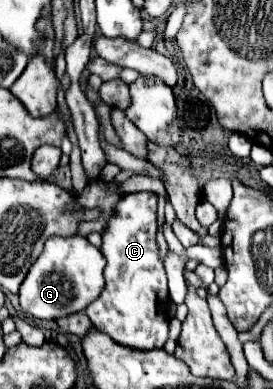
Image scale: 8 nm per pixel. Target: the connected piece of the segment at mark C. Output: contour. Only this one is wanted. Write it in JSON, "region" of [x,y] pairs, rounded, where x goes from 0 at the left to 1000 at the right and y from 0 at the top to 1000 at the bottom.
{"region":[[[535,491],[469,496],[454,512],[440,512],[374,604],[374,650],[388,661],[388,738],[366,763],[308,799],[359,851],[381,851],[454,892],[513,902],[593,897],[615,877],[608,794],[623,763],[608,738],[608,697],[579,661],[571,630],[571,527],[571,496]]]}

